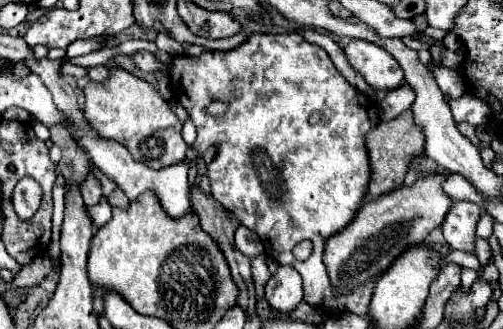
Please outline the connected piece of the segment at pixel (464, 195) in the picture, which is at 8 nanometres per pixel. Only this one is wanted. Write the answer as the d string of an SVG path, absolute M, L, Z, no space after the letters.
M448 174L446 182L444 182L444 190L448 192L448 196L452 196L456 202L460 200L472 200L476 204L484 204L484 198L472 188L472 184L468 180L464 180L464 176L460 174Z

